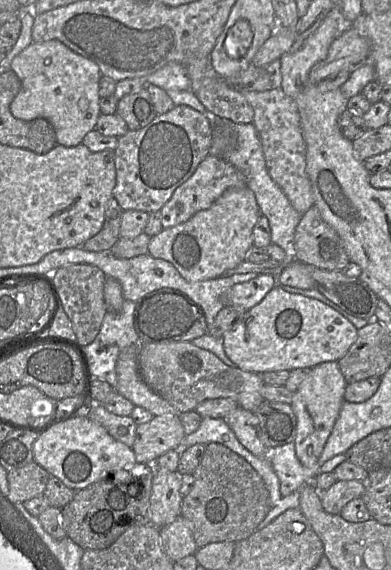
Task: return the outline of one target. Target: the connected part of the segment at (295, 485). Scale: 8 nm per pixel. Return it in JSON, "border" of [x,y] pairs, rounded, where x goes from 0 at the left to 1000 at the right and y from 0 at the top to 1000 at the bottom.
{"border":[[[752,774],[685,786],[683,802],[714,840],[721,872],[765,861],[780,849],[806,853],[808,832],[767,812],[757,800]]]}

